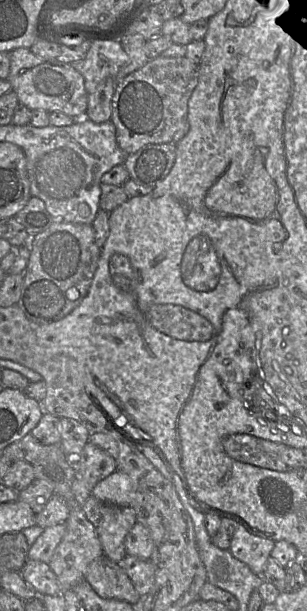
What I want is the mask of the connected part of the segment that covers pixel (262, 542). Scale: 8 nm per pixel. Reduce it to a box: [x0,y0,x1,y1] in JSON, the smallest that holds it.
[229,524,274,576]

